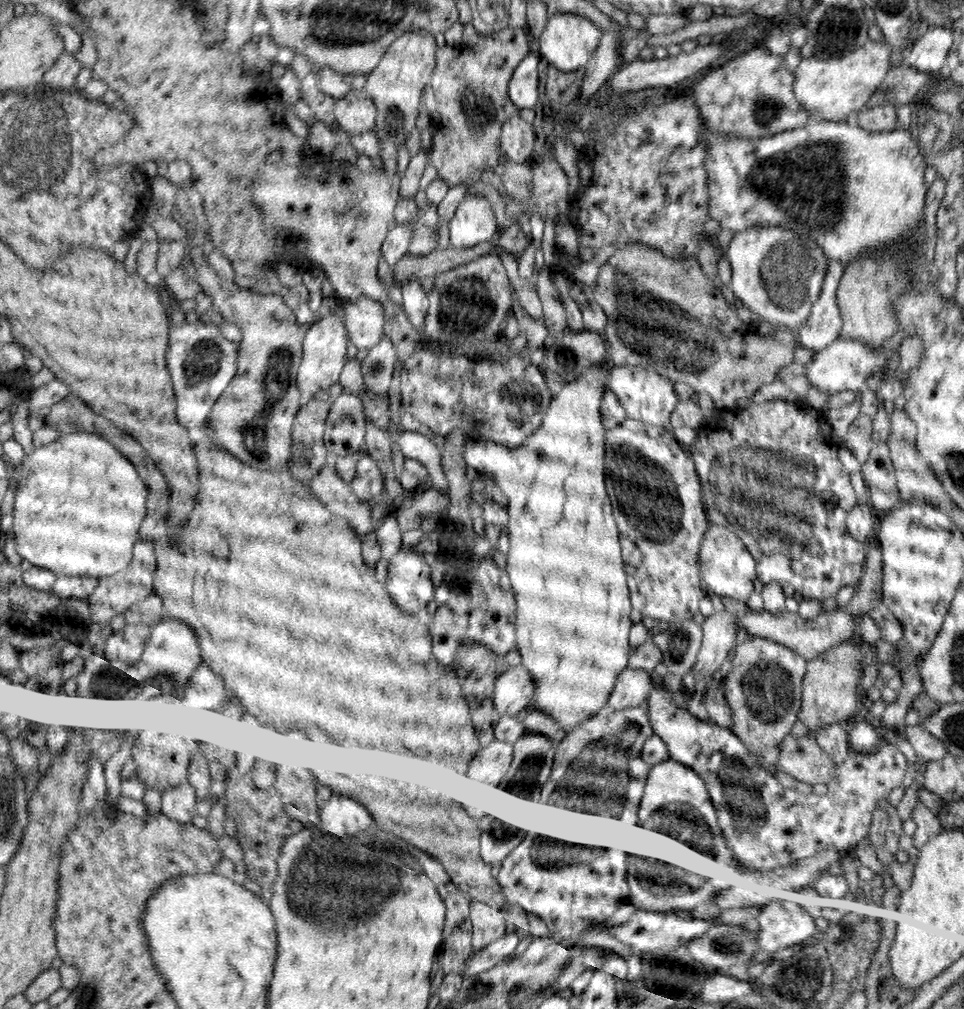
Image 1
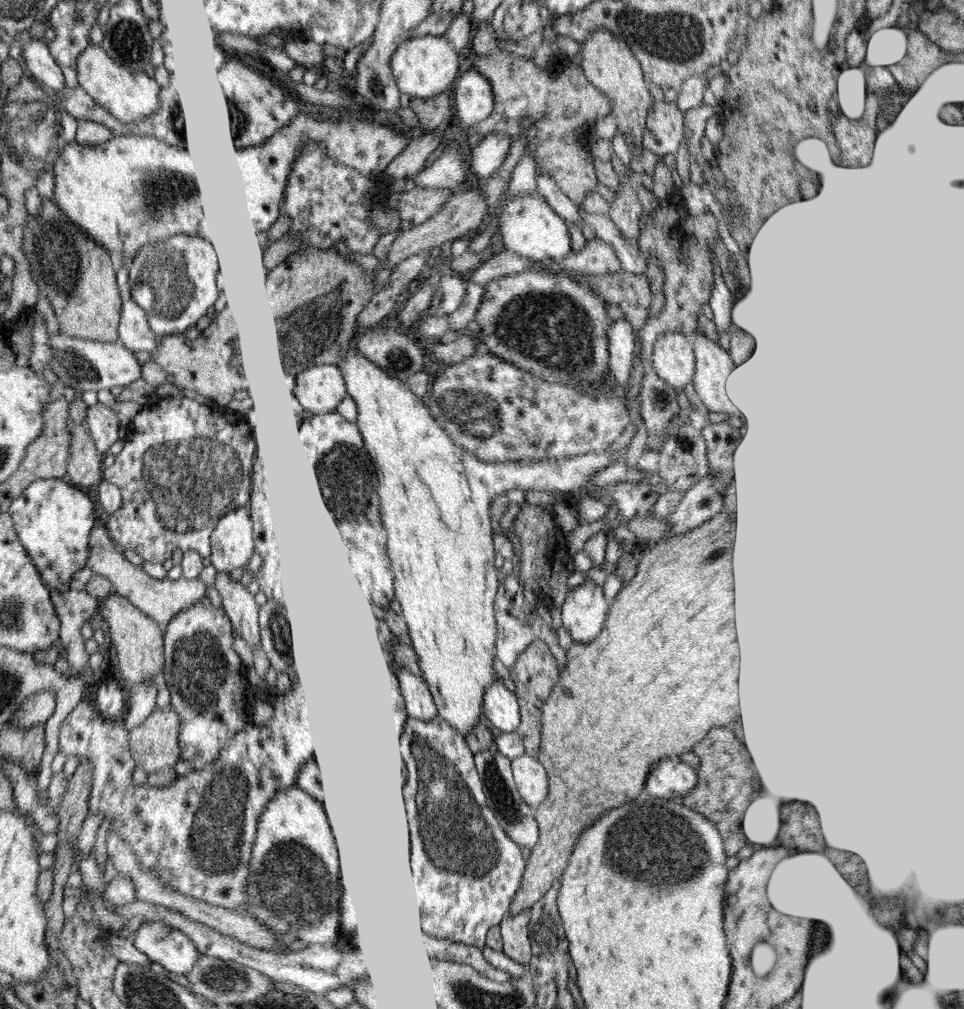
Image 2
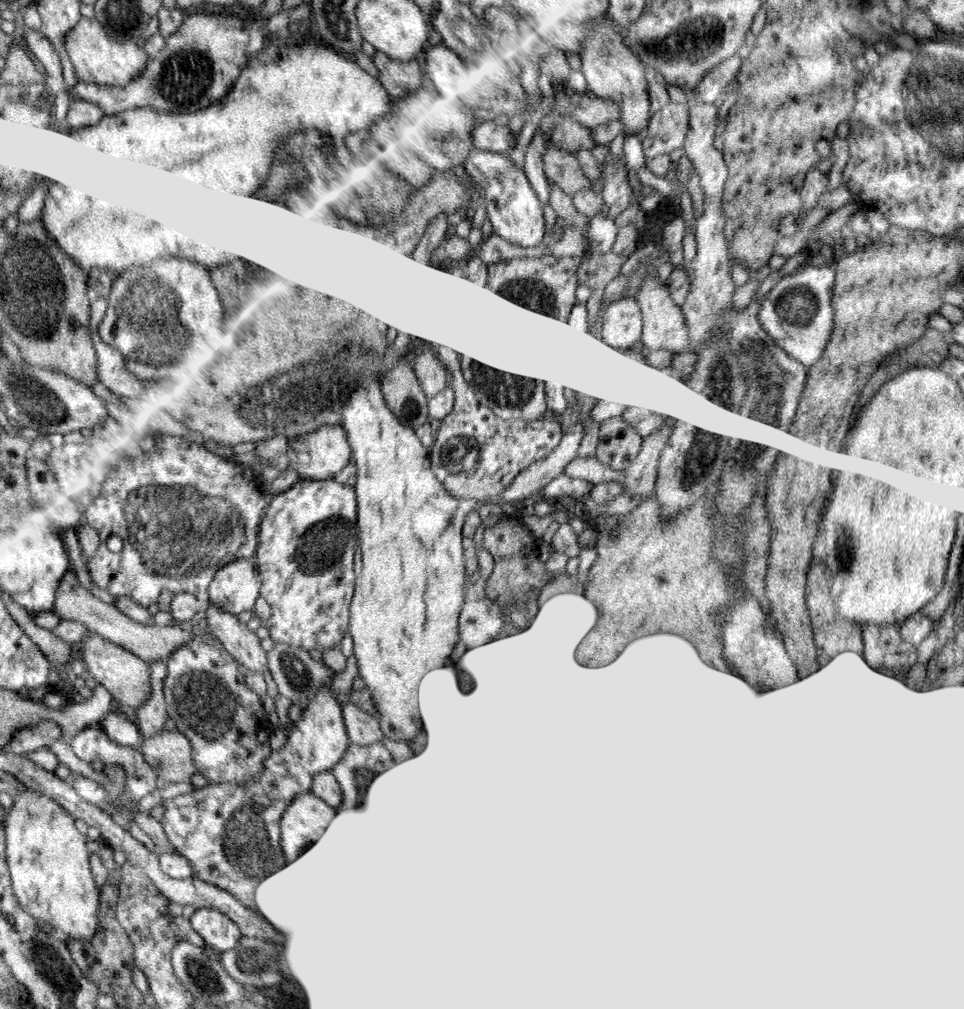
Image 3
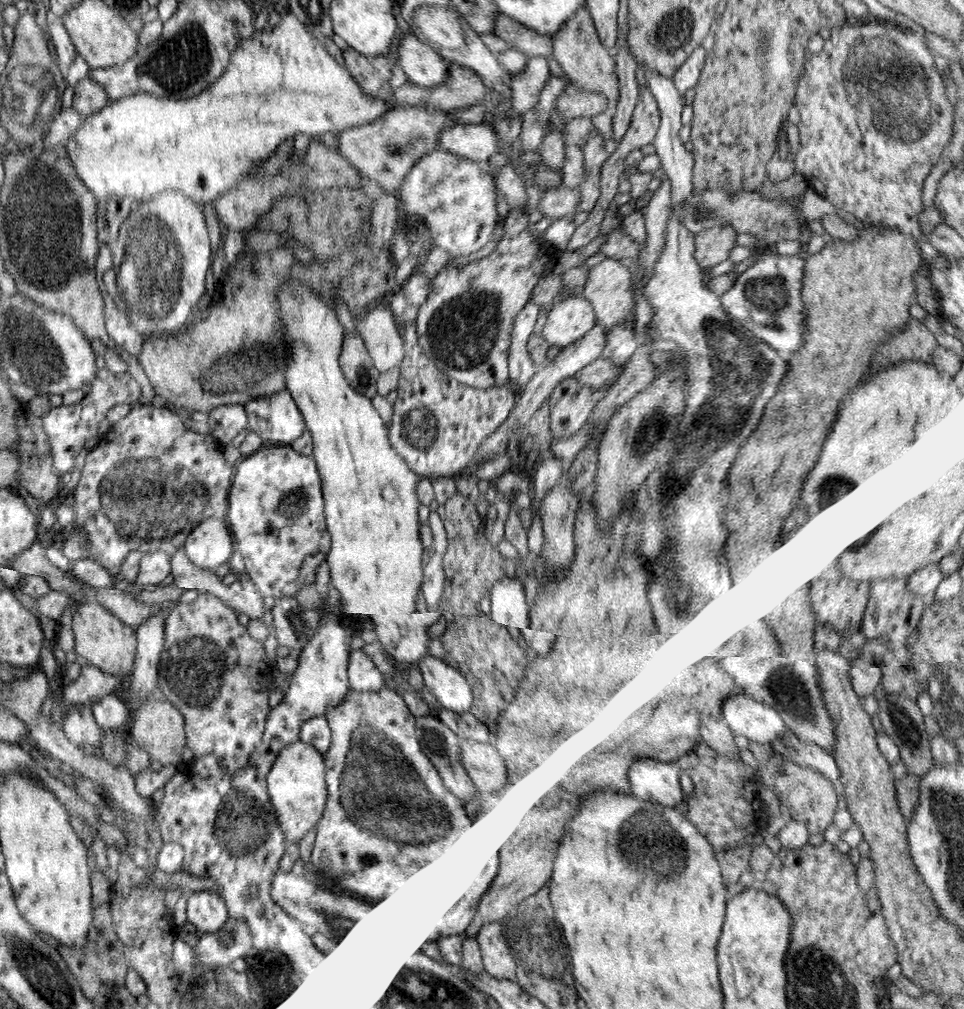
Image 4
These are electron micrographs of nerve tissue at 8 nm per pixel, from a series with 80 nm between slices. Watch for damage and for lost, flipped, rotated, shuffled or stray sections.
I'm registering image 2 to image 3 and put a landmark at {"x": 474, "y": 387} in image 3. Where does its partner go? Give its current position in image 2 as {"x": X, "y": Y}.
{"x": 497, "y": 344}

